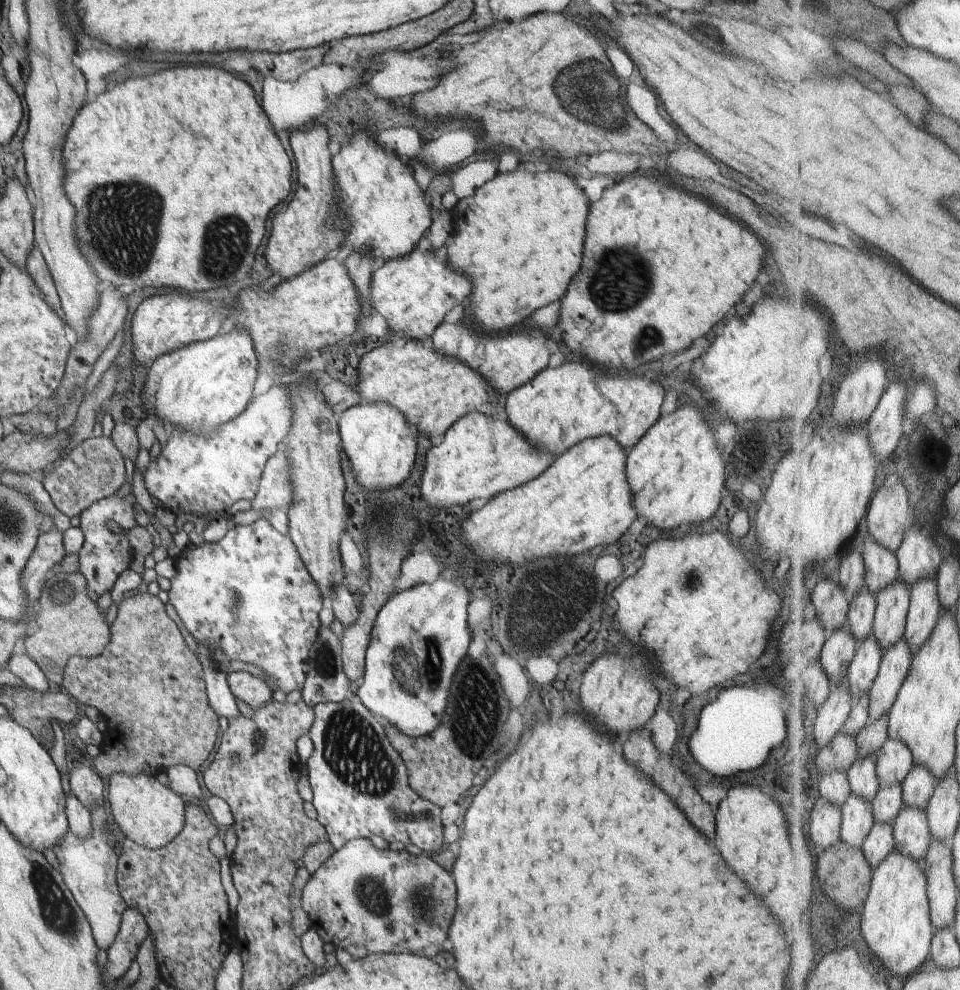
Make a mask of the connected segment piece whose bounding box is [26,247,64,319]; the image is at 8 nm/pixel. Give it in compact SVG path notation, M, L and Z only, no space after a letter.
M33 247L32 250L30 250L30 254L28 254L28 258L26 258L26 268L30 274L30 278L34 280L34 284L36 284L36 286L40 288L40 292L44 294L48 306L50 306L60 318L64 319L61 301L58 297L52 274L38 247Z

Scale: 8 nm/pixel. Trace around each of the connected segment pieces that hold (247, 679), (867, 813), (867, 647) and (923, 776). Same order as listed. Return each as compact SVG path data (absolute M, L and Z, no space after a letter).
M232 672L228 676L228 685L235 698L242 700L254 710L273 700L273 691L267 682L248 672Z
M853 794L844 808L844 813L843 841L854 848L863 848L877 824L874 801L870 802L858 794Z
M875 635L861 642L862 648L856 656L848 677L848 686L853 691L857 703L865 694L871 694L878 681L886 652L884 646Z
M916 765L904 782L906 807L929 810L940 784L940 778L932 772L932 768Z

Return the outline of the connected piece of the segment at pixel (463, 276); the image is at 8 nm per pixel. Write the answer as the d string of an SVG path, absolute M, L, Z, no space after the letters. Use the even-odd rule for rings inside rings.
M415 248L410 254L388 260L384 266L378 268L372 274L370 282L370 297L373 312L380 314L388 323L388 329L392 332L404 332L408 339L426 340L427 336L434 333L434 330L444 321L444 317L455 306L462 305L464 298L472 294L472 280L466 272L454 270L450 266L443 250L420 250Z

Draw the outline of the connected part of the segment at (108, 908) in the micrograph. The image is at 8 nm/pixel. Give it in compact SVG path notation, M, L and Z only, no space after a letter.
M103 804L90 809L90 824L92 834L88 838L80 838L72 834L70 830L62 838L57 846L54 846L54 853L58 858L59 872L70 893L74 896L75 902L86 915L92 936L97 947L104 951L112 946L112 942L118 935L119 925L122 923L123 913L127 910L126 902L122 899L121 890L117 884L117 865L119 856L116 854L116 838L106 827L108 816Z

